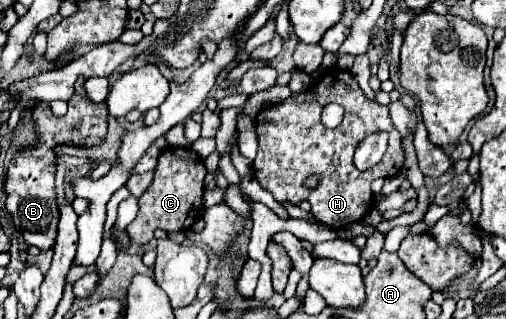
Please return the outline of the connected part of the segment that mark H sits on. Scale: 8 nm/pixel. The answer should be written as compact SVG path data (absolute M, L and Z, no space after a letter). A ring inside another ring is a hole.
M331 67L319 75L311 89L287 97L281 103L265 107L255 117L259 151L253 161L253 173L259 185L279 201L279 203L299 203L309 199L311 205L317 209L313 215L319 223L329 225L333 229L345 229L347 225L359 221L371 211L373 193L371 183L379 177L393 177L401 171L403 165L403 149L401 149L401 135L391 125L389 109L365 97L361 87L357 85L355 77L349 71ZM339 103L345 109L343 123L335 129L327 129L319 115L325 105ZM387 131L389 133L389 147L385 157L367 171L357 171L353 167L353 151L355 145L369 133ZM323 149L323 151L321 151ZM309 175L317 175L319 183L317 189L305 187L305 179ZM315 195L315 199L313 199Z

